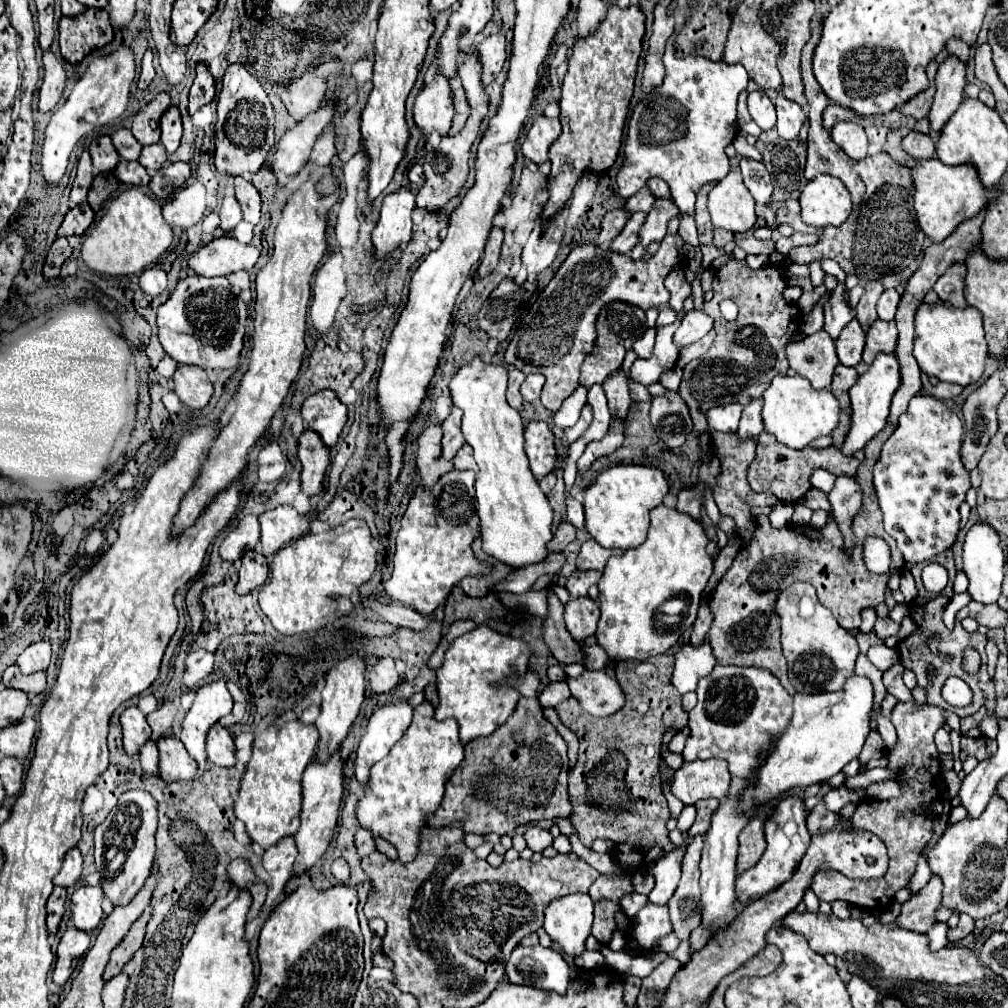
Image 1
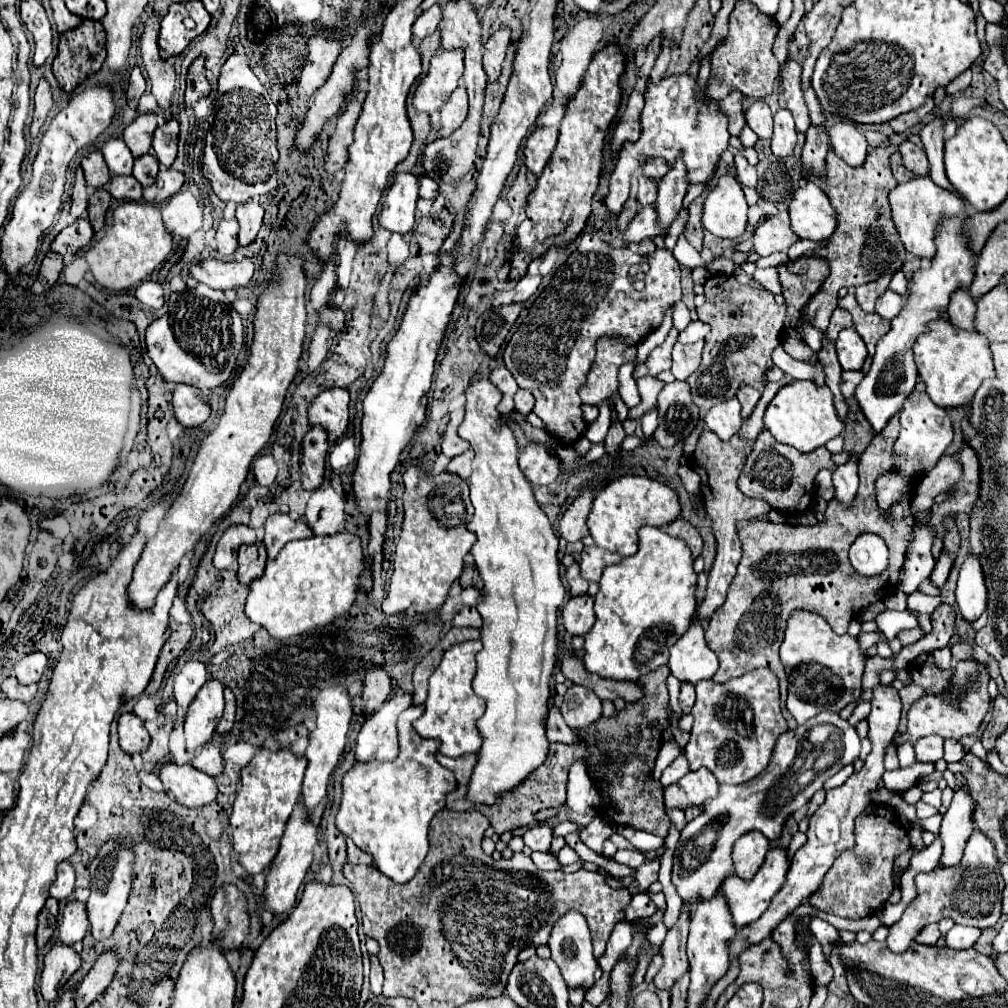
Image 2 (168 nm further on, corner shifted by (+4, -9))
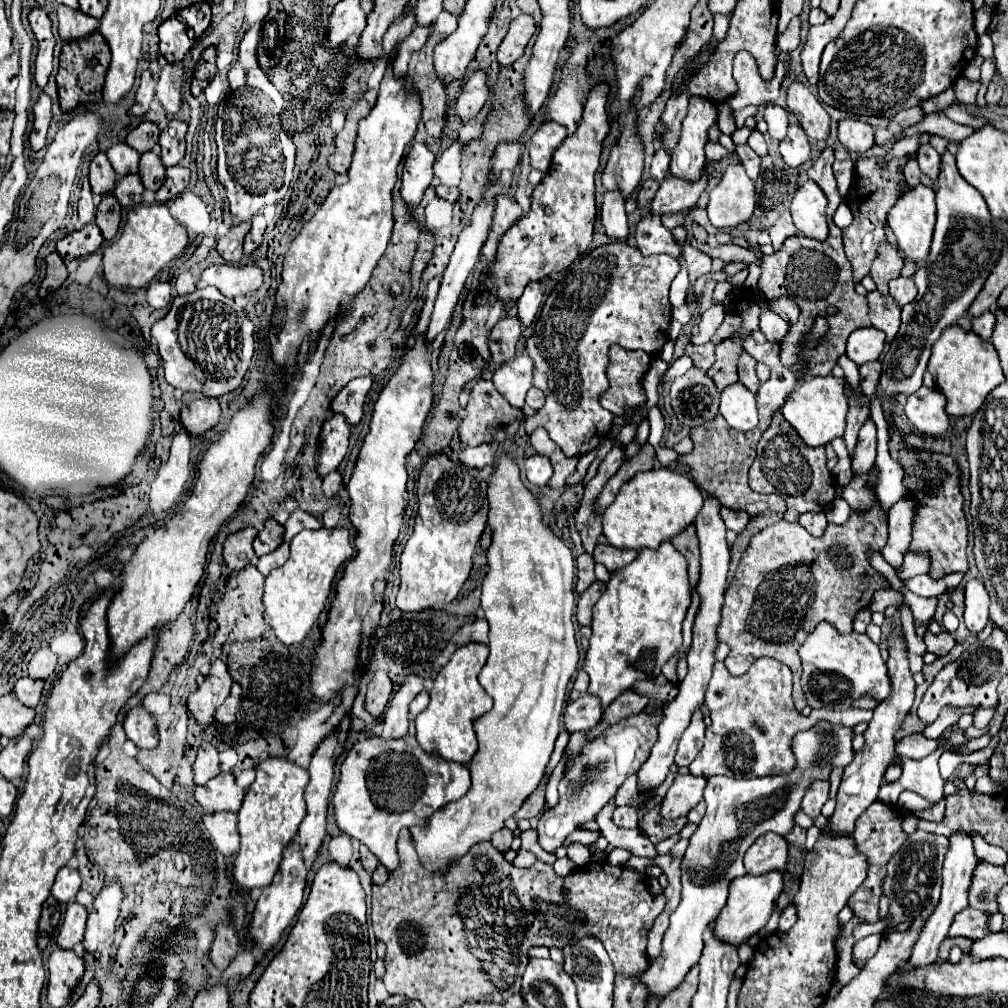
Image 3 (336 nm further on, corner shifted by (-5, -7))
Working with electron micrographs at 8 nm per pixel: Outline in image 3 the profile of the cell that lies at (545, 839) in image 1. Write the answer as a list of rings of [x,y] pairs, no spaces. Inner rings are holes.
[[[661,712],[655,718],[637,714],[633,718],[621,720],[619,724],[613,724],[595,742],[583,748],[583,752],[575,758],[573,768],[565,772],[559,784],[559,804],[555,808],[547,808],[539,818],[537,832],[543,850],[555,852],[555,848],[565,842],[569,832],[573,832],[585,820],[593,820],[603,804],[615,796],[617,788],[627,780],[627,776],[635,774],[641,768],[657,740],[659,720]]]

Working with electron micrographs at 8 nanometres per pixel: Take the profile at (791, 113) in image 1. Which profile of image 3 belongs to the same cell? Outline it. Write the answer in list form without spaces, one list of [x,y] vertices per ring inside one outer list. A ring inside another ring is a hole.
[[[791,124],[789,126],[789,132],[787,132],[785,140],[781,140],[781,144],[779,144],[779,150],[781,150],[783,160],[791,168],[797,168],[797,166],[801,166],[809,160],[811,146],[809,146],[807,134],[803,132],[801,124]]]

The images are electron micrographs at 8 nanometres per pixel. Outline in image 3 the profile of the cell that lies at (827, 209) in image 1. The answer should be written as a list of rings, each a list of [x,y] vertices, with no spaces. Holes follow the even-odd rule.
[[[807,180],[793,196],[791,216],[801,234],[815,240],[825,240],[829,236],[827,222],[827,196],[813,182]]]

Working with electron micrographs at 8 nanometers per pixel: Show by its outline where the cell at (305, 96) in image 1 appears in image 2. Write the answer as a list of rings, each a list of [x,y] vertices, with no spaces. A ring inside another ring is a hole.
[[[314,34],[308,40],[308,58],[298,78],[298,92],[302,96],[314,96],[322,82],[326,82],[338,54],[342,52],[342,46],[342,40],[324,38],[320,34]]]

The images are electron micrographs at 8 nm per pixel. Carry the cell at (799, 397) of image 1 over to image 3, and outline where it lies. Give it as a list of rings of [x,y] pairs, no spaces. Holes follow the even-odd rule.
[[[811,376],[805,378],[795,392],[785,400],[785,406],[781,408],[783,416],[791,426],[799,432],[803,442],[807,446],[825,446],[833,438],[843,436],[845,432],[845,414],[847,414],[847,398],[843,392],[843,378],[835,376]]]

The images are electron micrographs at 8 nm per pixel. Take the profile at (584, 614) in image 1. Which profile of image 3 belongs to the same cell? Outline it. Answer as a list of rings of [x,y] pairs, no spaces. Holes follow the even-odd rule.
[[[595,582],[595,584],[591,584],[591,586],[579,596],[579,602],[577,602],[577,622],[579,622],[581,626],[591,626],[591,620],[593,620],[591,610],[593,610],[595,602],[599,600],[599,596],[603,594],[603,590],[605,590],[605,584],[603,584],[603,582]]]

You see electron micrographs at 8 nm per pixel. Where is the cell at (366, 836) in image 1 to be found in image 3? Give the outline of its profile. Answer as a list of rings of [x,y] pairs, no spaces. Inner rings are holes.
[[[361,846],[361,864],[363,864],[363,868],[371,874],[375,868],[377,868],[377,864],[379,864],[379,860],[377,860],[377,856],[367,848],[367,846]]]

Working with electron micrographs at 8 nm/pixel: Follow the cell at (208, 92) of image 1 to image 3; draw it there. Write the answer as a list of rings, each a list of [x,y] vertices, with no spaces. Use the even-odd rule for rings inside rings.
[[[211,46],[201,54],[201,60],[197,62],[193,82],[191,82],[191,94],[199,96],[213,76],[215,76],[215,48]]]

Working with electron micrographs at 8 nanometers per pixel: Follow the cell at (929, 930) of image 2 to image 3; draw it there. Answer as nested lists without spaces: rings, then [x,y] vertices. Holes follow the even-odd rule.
[[[965,908],[963,912],[959,912],[959,916],[955,916],[951,924],[951,932],[947,936],[949,938],[965,936],[971,940],[979,940],[987,934],[987,922],[989,916],[985,912],[979,912],[975,908]]]

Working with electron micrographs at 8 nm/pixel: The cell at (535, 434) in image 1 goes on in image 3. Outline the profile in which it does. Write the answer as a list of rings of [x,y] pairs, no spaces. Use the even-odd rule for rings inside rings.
[[[541,454],[529,456],[527,462],[525,462],[525,474],[527,474],[527,478],[529,478],[531,484],[545,486],[549,482],[549,478],[553,476],[551,460],[547,456],[541,456]]]

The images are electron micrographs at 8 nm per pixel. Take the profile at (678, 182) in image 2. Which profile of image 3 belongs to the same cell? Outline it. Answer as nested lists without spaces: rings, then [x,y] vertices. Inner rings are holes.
[[[691,96],[689,112],[681,126],[679,144],[671,154],[671,166],[669,166],[671,176],[681,176],[681,180],[699,180],[699,176],[703,174],[703,164],[705,164],[705,144],[709,142],[707,130],[715,122],[715,118],[717,118],[717,112],[713,108],[713,102],[701,96]]]

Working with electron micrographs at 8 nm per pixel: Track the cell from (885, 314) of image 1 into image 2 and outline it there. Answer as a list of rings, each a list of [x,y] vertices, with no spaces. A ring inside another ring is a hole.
[[[886,290],[876,302],[876,312],[882,314],[882,318],[886,320],[892,320],[900,308],[902,308],[902,296],[892,290]]]

